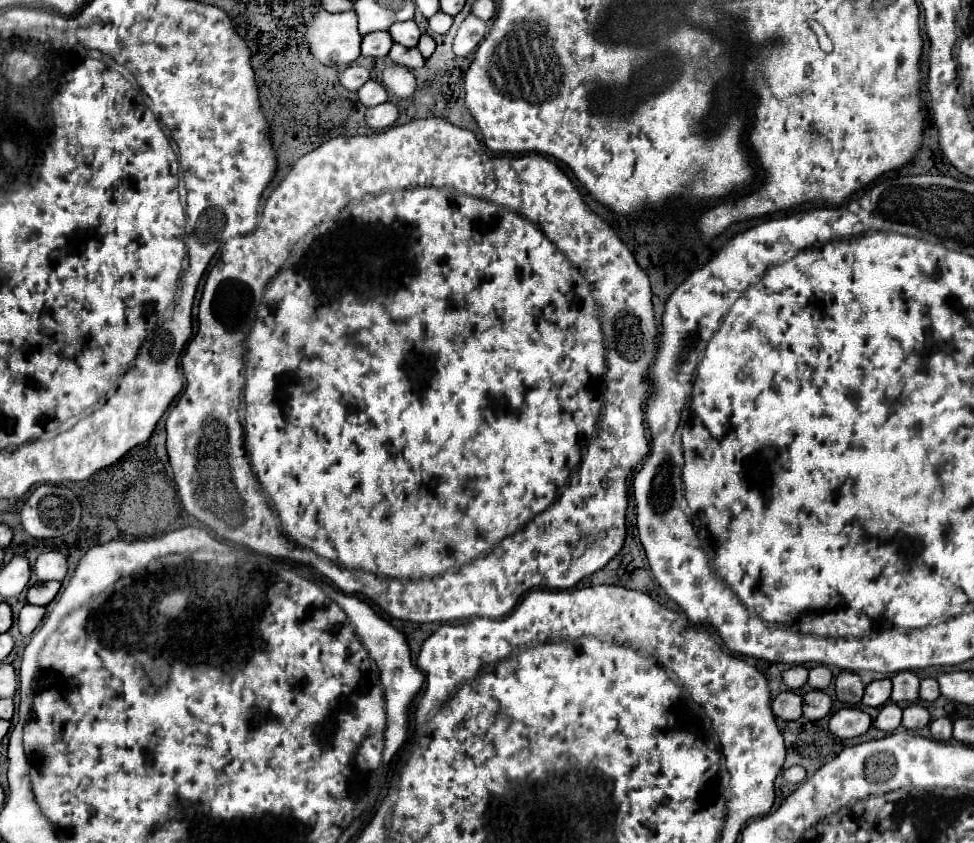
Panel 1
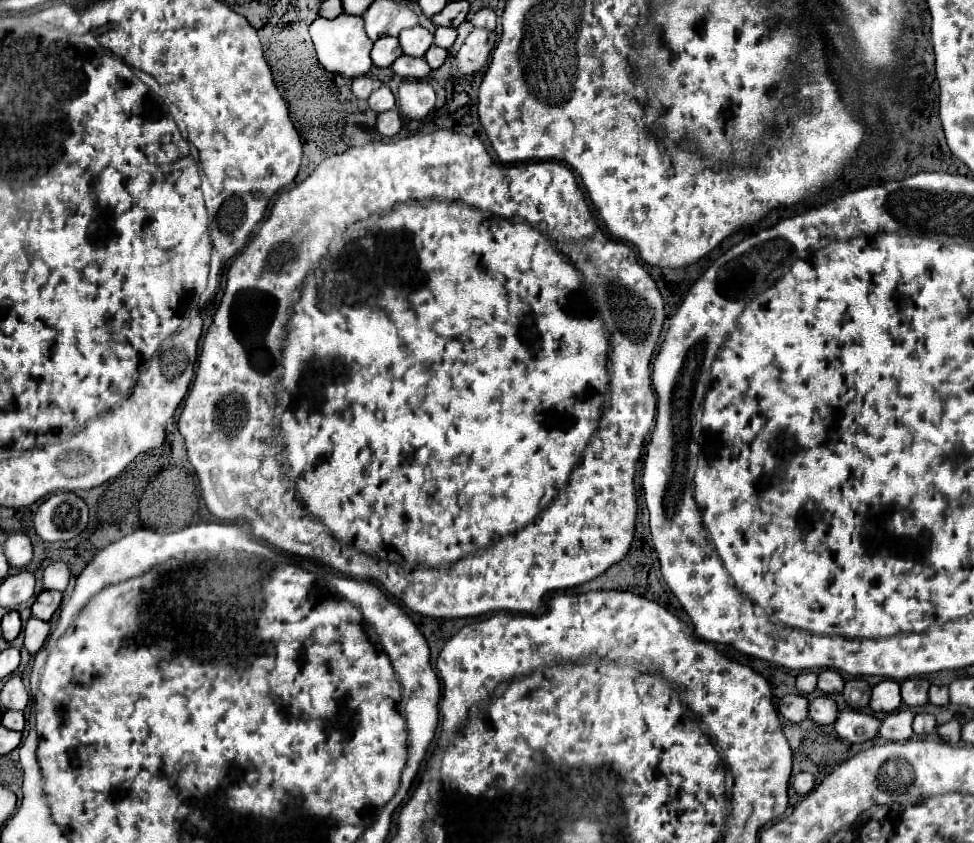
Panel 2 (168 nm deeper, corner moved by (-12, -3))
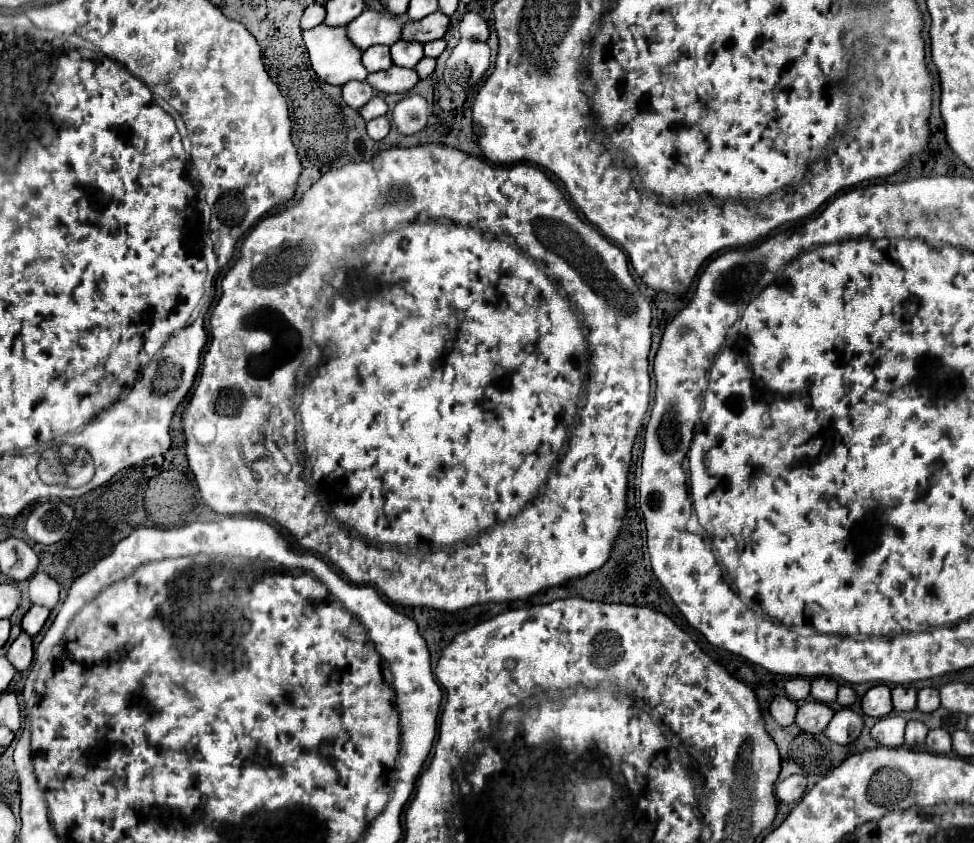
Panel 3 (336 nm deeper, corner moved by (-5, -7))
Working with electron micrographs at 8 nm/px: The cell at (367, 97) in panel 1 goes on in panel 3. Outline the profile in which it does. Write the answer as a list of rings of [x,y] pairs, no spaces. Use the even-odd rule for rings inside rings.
[[[375,95],[367,105],[363,105],[361,107],[361,117],[365,119],[365,121],[371,121],[371,119],[375,119],[375,117],[381,117],[381,115],[385,115],[387,113],[387,103],[383,101],[383,97],[379,97],[379,95]]]

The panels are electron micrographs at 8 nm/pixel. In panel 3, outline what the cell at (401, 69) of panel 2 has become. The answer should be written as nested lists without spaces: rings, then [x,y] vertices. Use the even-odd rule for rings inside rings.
[[[393,65],[387,71],[377,71],[371,73],[367,77],[367,83],[371,87],[375,87],[375,91],[383,93],[383,95],[391,95],[391,93],[405,93],[409,91],[415,83],[419,81],[417,71],[415,69],[403,69]]]

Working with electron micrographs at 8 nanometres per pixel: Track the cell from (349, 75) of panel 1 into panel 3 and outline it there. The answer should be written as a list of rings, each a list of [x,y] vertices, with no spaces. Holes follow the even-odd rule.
[[[349,81],[343,87],[343,101],[353,109],[361,109],[373,95],[375,91],[367,81]]]

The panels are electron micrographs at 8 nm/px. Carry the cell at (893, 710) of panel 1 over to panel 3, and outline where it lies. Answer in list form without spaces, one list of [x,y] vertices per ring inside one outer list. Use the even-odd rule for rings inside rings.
[[[883,717],[873,725],[871,737],[883,747],[901,747],[905,737],[905,725],[907,721],[903,717]]]

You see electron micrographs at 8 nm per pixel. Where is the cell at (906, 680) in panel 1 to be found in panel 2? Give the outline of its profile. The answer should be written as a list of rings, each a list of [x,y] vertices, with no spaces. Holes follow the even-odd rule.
[[[912,677],[912,679],[902,681],[900,687],[902,687],[902,701],[906,705],[916,707],[916,705],[926,705],[928,703],[928,687],[930,687],[930,683],[926,679]]]

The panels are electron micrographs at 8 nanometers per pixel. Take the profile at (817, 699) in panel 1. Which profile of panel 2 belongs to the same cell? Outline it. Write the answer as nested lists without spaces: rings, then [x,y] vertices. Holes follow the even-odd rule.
[[[822,695],[810,701],[810,719],[814,719],[818,725],[830,725],[838,717],[838,705],[832,697]]]

